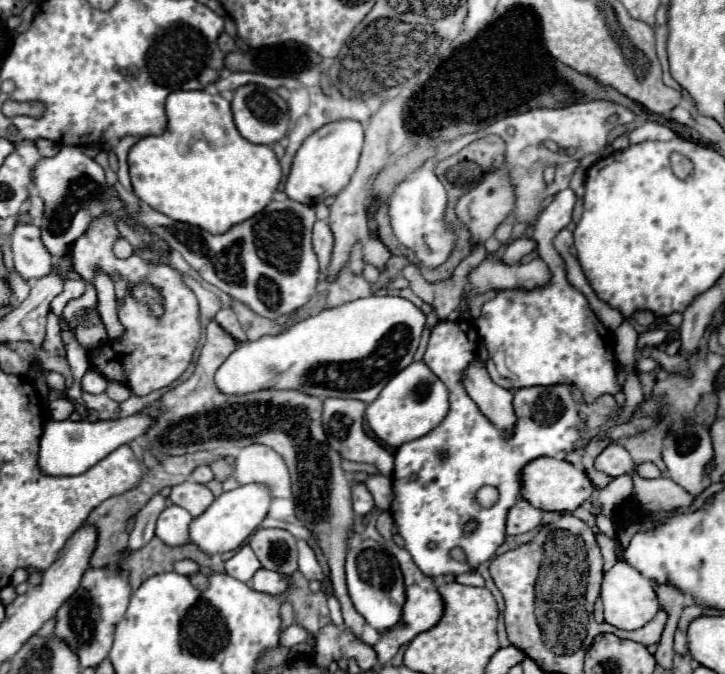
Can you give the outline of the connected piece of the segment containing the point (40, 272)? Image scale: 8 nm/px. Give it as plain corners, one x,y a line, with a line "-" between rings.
16,225
12,231
14,269
24,281
40,279
52,273
54,257
44,247
36,225

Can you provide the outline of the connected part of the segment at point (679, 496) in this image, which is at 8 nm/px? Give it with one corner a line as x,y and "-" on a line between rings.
634,475
634,487
636,487
636,501
648,509
648,511
672,511
678,507
690,507
696,499
692,493
682,489
676,481
670,477
658,477
658,479
642,479

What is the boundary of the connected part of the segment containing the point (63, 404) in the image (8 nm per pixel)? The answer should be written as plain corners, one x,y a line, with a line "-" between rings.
54,399
48,403
48,409
50,409
50,417
54,421
64,421
70,417
70,413
74,411
74,405
68,401
68,399

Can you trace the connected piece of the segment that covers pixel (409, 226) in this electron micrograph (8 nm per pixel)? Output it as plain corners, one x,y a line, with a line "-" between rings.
424,163
412,175
408,175
390,195
390,223
394,235
402,245
412,249
422,265
438,267
444,263
454,247
454,233
442,223
446,211
446,191
444,185
434,177
434,163

